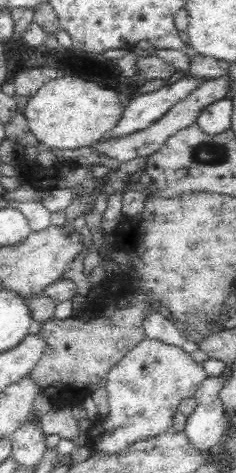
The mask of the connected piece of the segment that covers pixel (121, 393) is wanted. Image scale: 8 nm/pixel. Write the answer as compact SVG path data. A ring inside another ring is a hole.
M144 336L144 340L108 374L106 390L110 398L110 416L108 420L100 420L100 424L90 430L92 450L112 454L140 438L166 432L172 426L172 416L178 412L180 402L196 396L206 378L208 374L204 366L192 362L182 348Z

